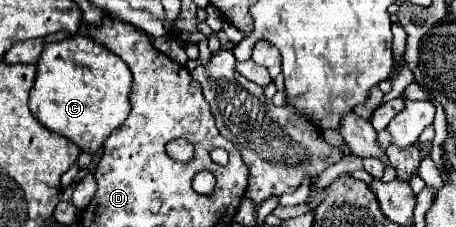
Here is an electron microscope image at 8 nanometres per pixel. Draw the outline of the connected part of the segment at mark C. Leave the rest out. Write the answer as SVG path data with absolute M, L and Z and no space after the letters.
M76 34L44 46L30 90L30 112L48 130L70 138L80 150L94 154L128 118L130 86L132 74L122 58L92 38Z

